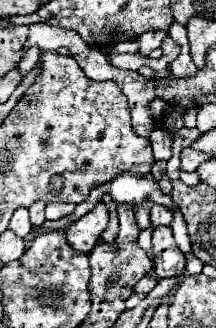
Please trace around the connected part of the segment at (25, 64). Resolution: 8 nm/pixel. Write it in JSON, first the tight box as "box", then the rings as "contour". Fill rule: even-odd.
{"box":[18,46,40,78],"contour":[[[34,46],[34,48],[28,50],[28,54],[20,60],[20,64],[18,64],[18,72],[20,72],[22,78],[28,76],[28,72],[36,66],[36,58],[38,58],[38,54],[40,54],[40,50],[36,50],[36,46]]]}

